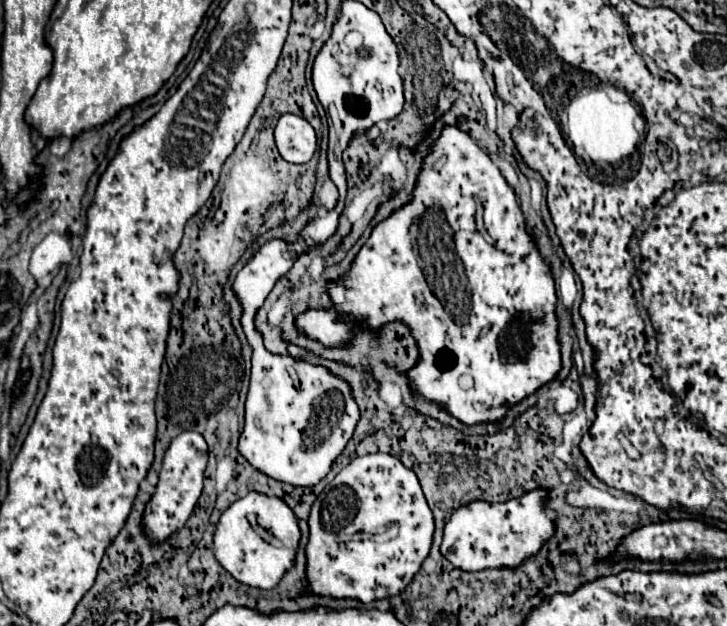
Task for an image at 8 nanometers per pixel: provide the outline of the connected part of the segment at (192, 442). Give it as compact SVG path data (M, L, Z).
M187 431L171 441L163 457L159 483L155 487L151 501L145 505L145 513L141 519L143 533L151 537L151 541L167 541L171 533L177 533L179 529L183 529L183 525L193 513L197 499L201 497L205 465L207 465L207 443L199 433Z

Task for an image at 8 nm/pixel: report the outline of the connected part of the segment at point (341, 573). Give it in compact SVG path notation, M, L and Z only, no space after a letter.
M387 453L357 457L345 469L341 469L339 475L315 499L307 523L307 585L303 593L333 599L351 597L361 603L373 603L377 599L389 599L403 593L429 555L433 539L433 515L415 473L403 467L397 457Z

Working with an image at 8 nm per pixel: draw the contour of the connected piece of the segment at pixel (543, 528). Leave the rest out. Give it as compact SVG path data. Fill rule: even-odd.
M533 489L517 499L505 501L505 503L487 503L487 501L473 501L465 507L459 507L449 523L445 525L445 537L441 543L441 553L459 569L463 571L483 571L483 569L499 569L499 567L509 567L517 569L527 561L527 557L533 557L539 553L539 549L553 537L557 525L555 521L547 515L547 503L549 503L549 491L547 489Z

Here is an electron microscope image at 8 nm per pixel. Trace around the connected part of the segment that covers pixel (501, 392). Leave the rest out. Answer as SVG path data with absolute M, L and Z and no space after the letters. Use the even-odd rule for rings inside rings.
M453 125L443 127L441 141L435 141L435 145L431 145L431 155L425 155L425 159L421 161L421 179L419 179L417 189L413 189L411 199L403 207L395 209L387 219L383 219L373 229L367 243L355 255L349 271L341 279L333 279L333 281L343 281L343 285L331 285L333 305L327 309L309 309L307 313L299 313L299 317L295 317L295 327L305 337L321 341L321 345L331 349L331 347L347 345L363 327L369 333L377 335L389 323L395 323L395 321L405 323L411 331L411 337L417 343L417 349L419 349L419 361L407 371L407 379L409 379L413 393L443 407L445 411L449 411L449 415L457 417L463 425L501 421L513 405L521 403L525 397L533 395L545 383L553 381L563 367L561 341L559 341L561 339L559 337L559 319L557 319L557 293L555 293L555 279L551 273L551 265L543 259L543 255L537 249L537 241L527 231L523 211L515 199L515 191L509 187L509 183L505 181L505 177L501 175L497 165L489 159L489 155L477 145L477 141L469 133L461 131L459 127L453 127ZM465 377L471 377L471 381L473 381L471 387L461 385L461 383L465 383Z

